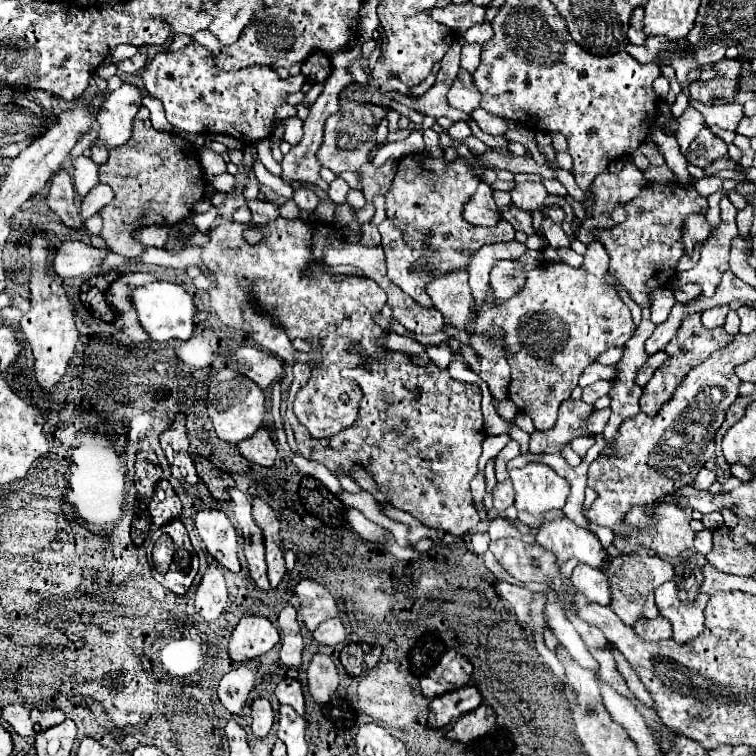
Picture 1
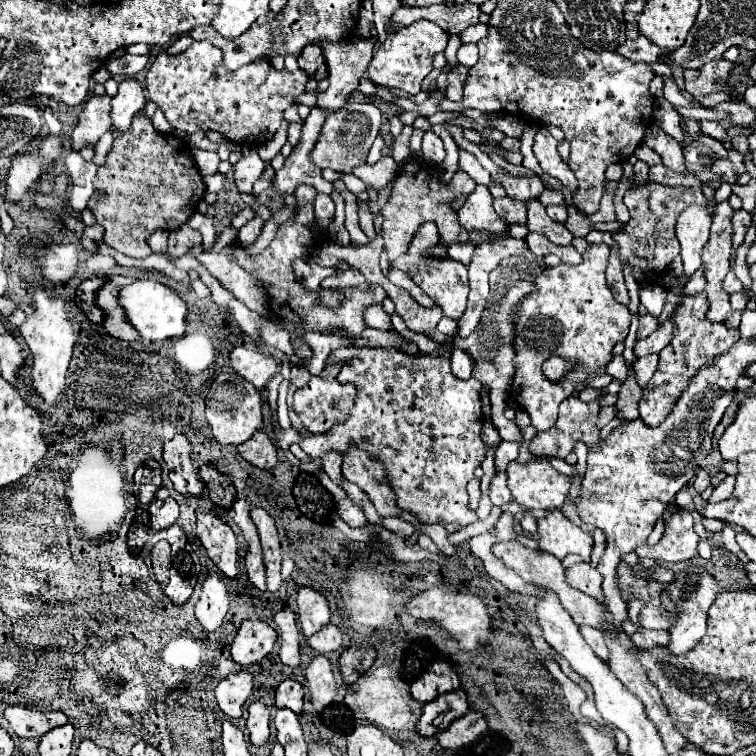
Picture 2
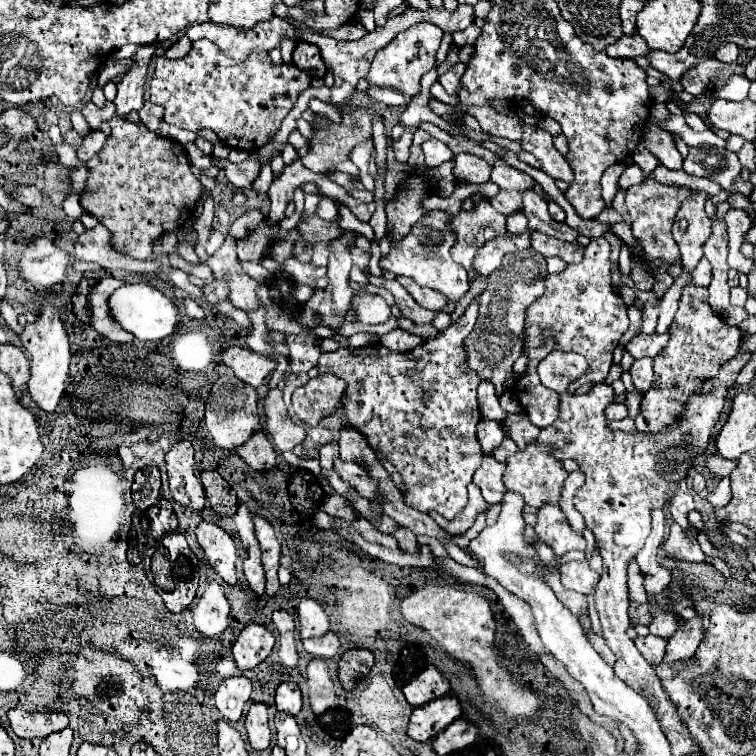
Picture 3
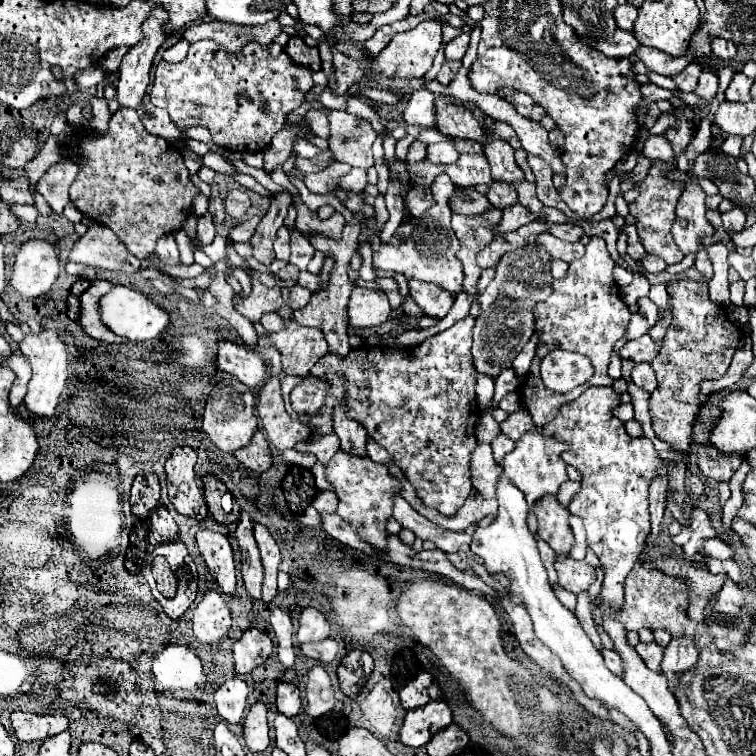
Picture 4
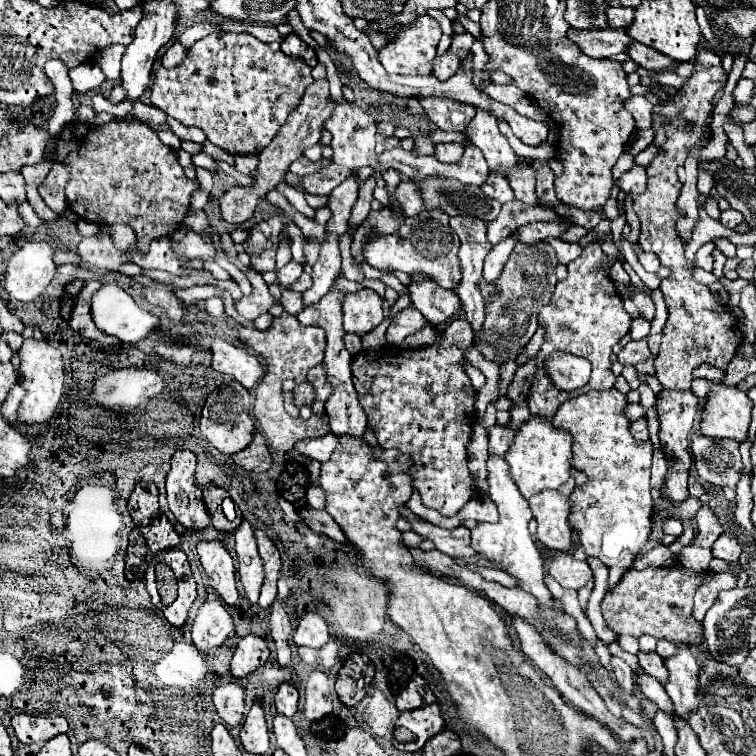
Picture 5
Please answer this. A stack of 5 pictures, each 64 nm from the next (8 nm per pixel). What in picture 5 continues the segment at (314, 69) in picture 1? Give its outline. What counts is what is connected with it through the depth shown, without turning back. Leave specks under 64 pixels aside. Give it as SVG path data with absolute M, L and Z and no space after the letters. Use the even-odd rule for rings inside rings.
M288 34L282 44L280 44L280 50L286 54L286 56L294 56L294 58L300 58L302 62L306 62L308 66L316 66L318 60L316 60L316 52L304 44L298 34Z

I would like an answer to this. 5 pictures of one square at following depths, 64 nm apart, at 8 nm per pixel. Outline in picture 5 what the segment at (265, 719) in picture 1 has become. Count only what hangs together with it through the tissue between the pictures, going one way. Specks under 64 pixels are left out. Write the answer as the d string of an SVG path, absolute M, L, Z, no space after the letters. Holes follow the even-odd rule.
M254 704L248 712L242 728L240 728L240 742L246 752L250 754L266 754L268 752L268 728L264 722L264 710L262 706Z

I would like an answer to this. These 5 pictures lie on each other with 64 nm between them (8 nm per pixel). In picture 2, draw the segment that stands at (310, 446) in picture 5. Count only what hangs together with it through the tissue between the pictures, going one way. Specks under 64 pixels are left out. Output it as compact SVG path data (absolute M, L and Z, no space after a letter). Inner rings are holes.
M326 452L322 456L322 470L326 470L326 474L332 478L332 482L340 482L342 474L340 474L340 466L342 466L342 456L340 452Z

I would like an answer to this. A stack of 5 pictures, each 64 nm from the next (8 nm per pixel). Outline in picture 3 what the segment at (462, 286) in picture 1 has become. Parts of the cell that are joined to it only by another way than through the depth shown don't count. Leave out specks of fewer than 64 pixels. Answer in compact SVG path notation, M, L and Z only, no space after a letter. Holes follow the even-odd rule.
M444 210L426 212L406 236L392 242L388 256L380 258L380 268L392 272L394 276L410 276L414 282L422 286L436 288L438 292L448 296L448 308L452 310L456 302L468 292L470 282L466 270L460 264L456 264L450 256L450 250L456 244L456 236L452 232L450 220L452 216L446 214Z

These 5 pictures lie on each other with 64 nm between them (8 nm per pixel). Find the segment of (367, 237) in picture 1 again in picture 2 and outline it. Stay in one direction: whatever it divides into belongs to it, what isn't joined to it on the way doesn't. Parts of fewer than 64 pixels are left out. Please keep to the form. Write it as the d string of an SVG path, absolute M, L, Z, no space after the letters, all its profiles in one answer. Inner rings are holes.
M360 202L358 204L358 216L360 216L360 228L366 232L366 236L370 240L374 240L376 232L374 232L374 226L372 226L372 212L370 212L370 204L368 202Z

